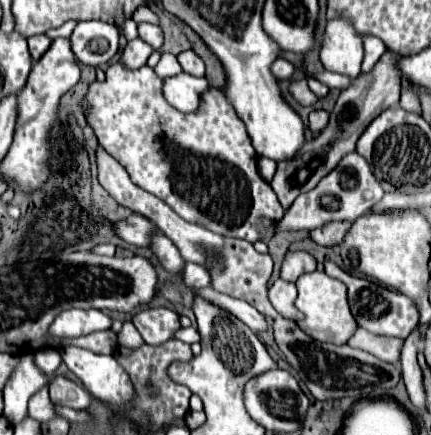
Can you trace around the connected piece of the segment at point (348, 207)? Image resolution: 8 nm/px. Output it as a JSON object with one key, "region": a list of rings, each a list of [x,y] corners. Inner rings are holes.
{"region":[[[350,152],[340,160],[340,164],[326,178],[320,180],[320,184],[314,190],[298,196],[294,200],[294,204],[286,210],[282,220],[272,226],[272,232],[274,234],[286,232],[286,230],[312,232],[316,228],[322,228],[328,222],[342,222],[342,220],[354,222],[356,218],[364,216],[374,204],[378,204],[382,200],[382,196],[384,196],[384,190],[378,184],[378,180],[374,178],[368,162],[358,152]]]}

